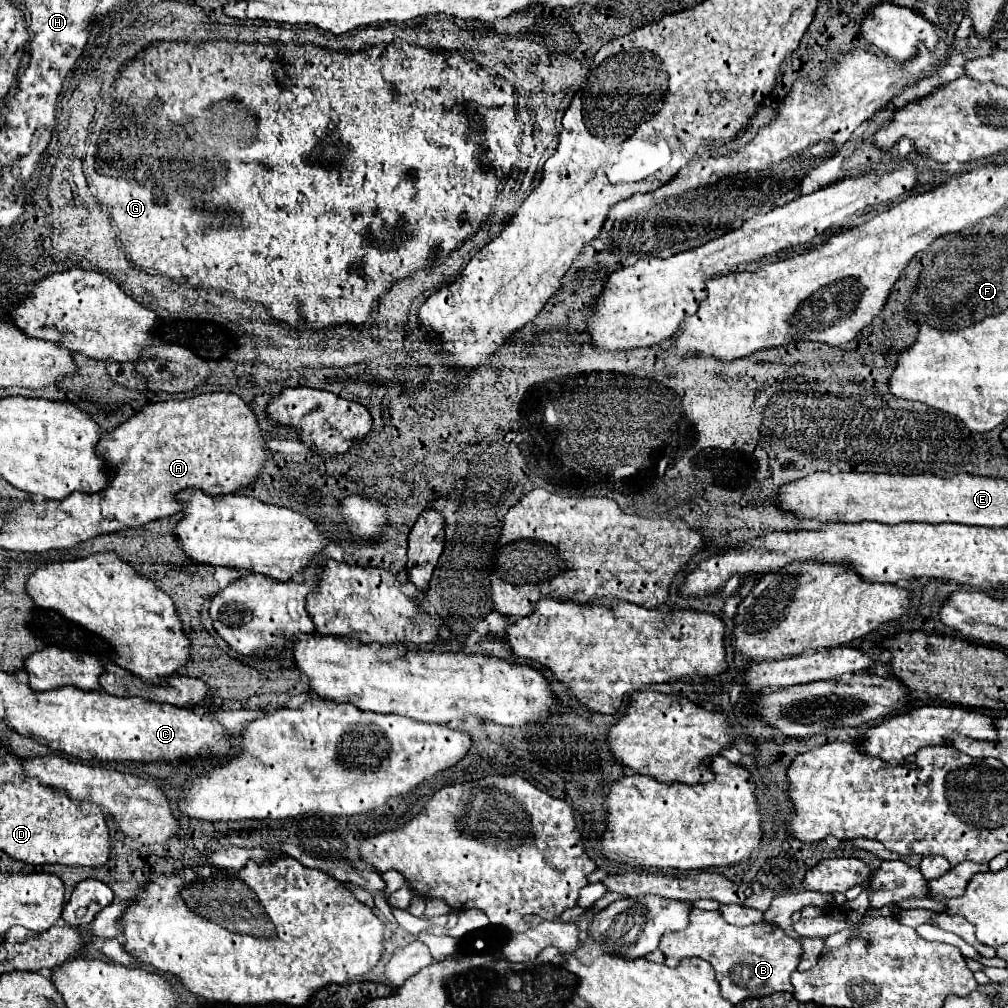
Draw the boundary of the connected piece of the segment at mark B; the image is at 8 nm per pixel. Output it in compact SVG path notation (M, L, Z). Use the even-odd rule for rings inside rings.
M691 909L689 925L683 931L669 931L661 937L659 949L665 955L669 967L679 965L679 959L701 957L707 959L721 985L721 993L735 1005L751 999L765 997L777 991L791 991L791 973L801 961L803 947L797 939L791 939L783 933L781 927L771 923L755 923L747 927L731 925L723 919L721 911L703 911Z

